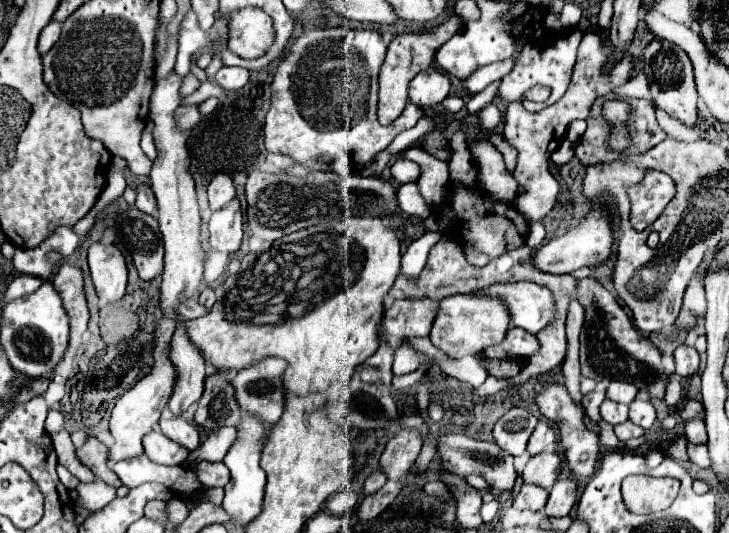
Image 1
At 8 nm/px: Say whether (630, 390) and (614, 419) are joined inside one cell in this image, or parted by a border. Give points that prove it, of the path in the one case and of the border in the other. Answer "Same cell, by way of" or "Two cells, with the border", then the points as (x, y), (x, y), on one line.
Two cells, with the border (606, 398), (610, 399), (611, 401), (616, 401), (617, 403), (622, 403), (628, 406)

